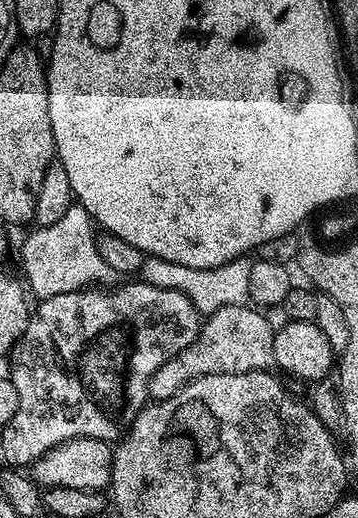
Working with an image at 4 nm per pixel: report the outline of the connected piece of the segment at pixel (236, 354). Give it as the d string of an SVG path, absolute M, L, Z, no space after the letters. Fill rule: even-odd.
M223 305L211 313L201 325L197 340L187 349L180 351L170 363L165 363L154 373L149 383L150 400L169 399L185 384L204 375L238 375L249 371L272 372L277 367L275 361L275 330L253 305Z

